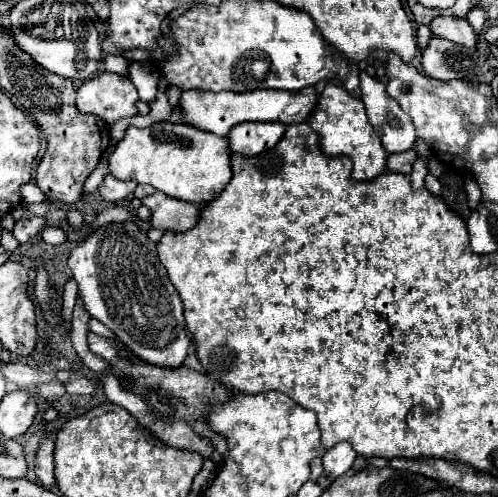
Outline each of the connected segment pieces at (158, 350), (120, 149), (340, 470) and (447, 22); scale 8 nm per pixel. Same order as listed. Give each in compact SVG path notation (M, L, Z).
M111 223L95 233L91 233L81 245L77 245L69 255L71 273L79 285L85 309L89 315L103 325L107 325L123 345L127 345L139 359L159 365L159 367L179 367L187 357L189 337L185 331L183 303L169 283L165 267L159 263L155 243L147 239L147 233L141 231L135 223Z
M163 121L145 129L129 127L109 157L109 171L121 181L133 179L147 183L167 197L203 205L213 201L231 181L229 155L231 151L225 137L217 137L215 133L201 131L187 123L175 125Z
M347 441L337 443L335 447L331 447L325 457L323 457L323 467L325 467L325 477L329 481L337 479L339 475L343 475L347 469L353 467L357 459L357 451L353 447L347 445Z
M441 15L441 17L435 17L429 27L431 27L433 35L437 35L437 37L461 43L469 49L477 49L477 35L467 19L453 17L453 15Z

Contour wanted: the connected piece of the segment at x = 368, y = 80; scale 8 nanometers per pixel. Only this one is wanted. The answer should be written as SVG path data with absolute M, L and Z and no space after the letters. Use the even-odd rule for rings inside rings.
M361 71L359 77L361 77L361 101L365 103L369 123L379 133L385 151L401 153L411 149L417 139L411 117L397 105L393 97L389 97L381 81L375 81L365 71Z

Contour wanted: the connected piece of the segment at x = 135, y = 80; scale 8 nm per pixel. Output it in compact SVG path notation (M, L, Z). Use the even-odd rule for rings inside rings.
M135 61L135 63L131 63L127 77L137 87L141 101L145 101L145 103L155 101L155 95L157 95L157 89L159 89L157 81L159 81L161 73L159 73L159 69L153 61L145 61L145 63Z

